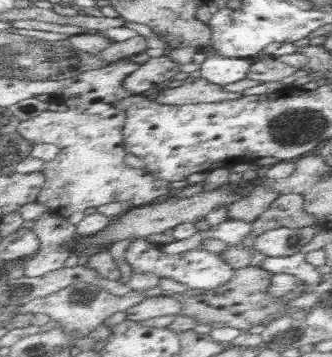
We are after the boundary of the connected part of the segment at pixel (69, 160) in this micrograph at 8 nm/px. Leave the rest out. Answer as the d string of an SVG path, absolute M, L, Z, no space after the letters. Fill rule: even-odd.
M127 59L108 63L105 68L93 69L81 73L81 103L66 99L67 110L45 111L35 118L21 121L21 137L32 143L55 143L58 146L57 156L46 161L41 170L45 185L37 198L38 204L45 204L51 212L57 210L61 218L69 218L75 212L88 208L98 208L103 204L135 200L143 202L147 198L159 198L167 194L153 194L155 176L146 168L135 169L125 165L125 152L121 148L122 126L125 124L123 109L114 108L114 102L130 97L122 87L122 80L140 67ZM143 182L145 186L137 192L131 192L135 184Z

